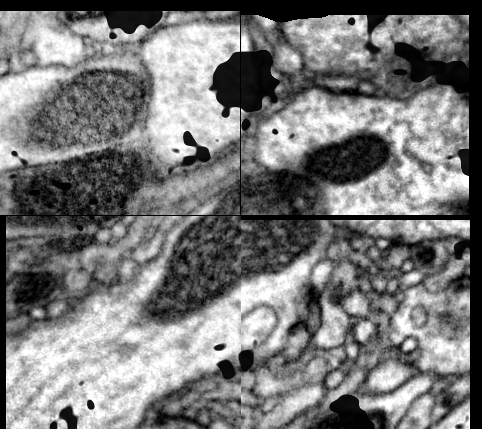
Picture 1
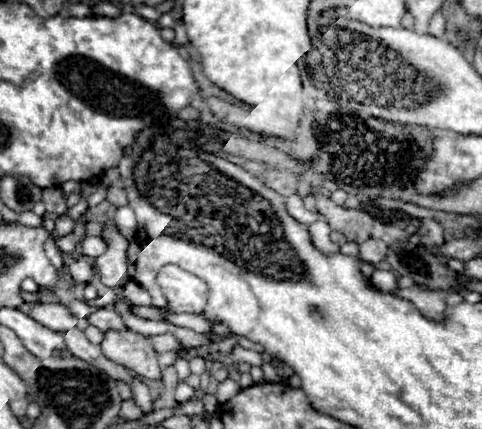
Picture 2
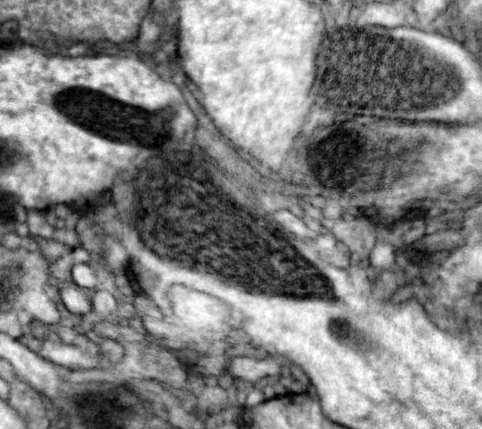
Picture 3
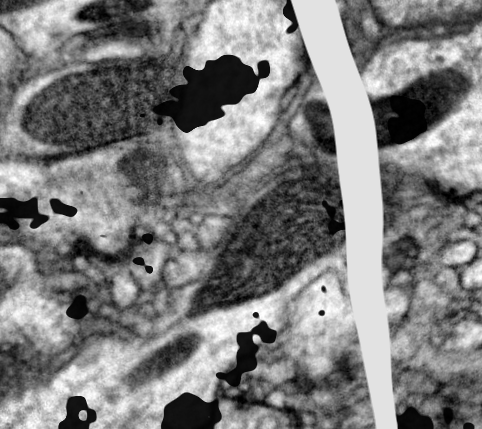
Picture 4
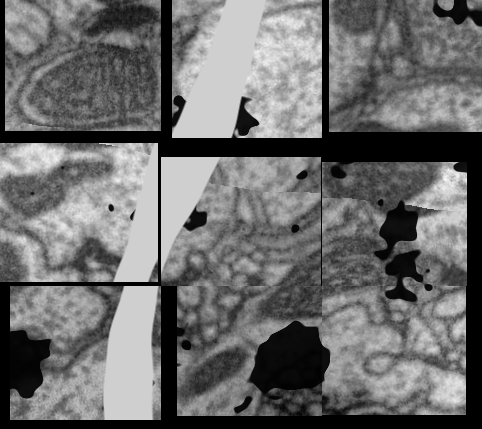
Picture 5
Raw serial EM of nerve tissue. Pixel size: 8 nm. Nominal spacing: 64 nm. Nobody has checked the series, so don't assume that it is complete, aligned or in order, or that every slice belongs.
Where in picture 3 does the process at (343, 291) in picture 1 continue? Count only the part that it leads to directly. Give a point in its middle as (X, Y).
(104, 303)

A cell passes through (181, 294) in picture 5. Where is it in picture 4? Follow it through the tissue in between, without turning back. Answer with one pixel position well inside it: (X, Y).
(125, 290)

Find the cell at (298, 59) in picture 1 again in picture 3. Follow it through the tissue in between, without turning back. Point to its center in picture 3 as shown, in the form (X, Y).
(149, 33)

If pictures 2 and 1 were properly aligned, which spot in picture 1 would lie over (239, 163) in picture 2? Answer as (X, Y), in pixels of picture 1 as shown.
(204, 203)

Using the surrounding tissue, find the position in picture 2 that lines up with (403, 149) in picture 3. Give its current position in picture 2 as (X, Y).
(399, 149)

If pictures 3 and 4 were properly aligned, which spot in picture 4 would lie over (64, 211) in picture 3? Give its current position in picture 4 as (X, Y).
(478, 196)

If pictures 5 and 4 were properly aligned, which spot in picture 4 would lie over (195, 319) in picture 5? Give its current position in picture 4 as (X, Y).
(131, 318)

